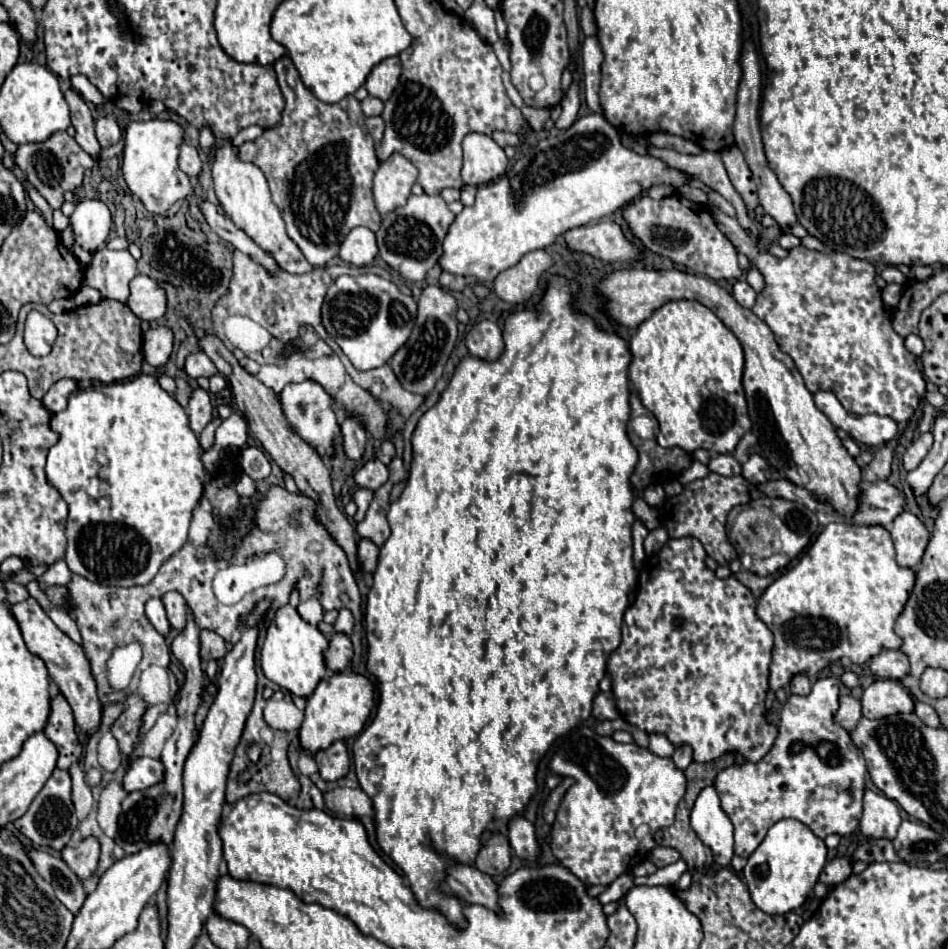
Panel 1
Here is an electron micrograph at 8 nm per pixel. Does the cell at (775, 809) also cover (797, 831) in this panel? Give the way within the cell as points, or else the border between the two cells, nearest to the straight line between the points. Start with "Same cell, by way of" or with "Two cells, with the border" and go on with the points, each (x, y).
Two cells, with the border (746, 859), (763, 842), (769, 828), (779, 822), (779, 820), (799, 820), (799, 822), (806, 824), (815, 836), (823, 839)

